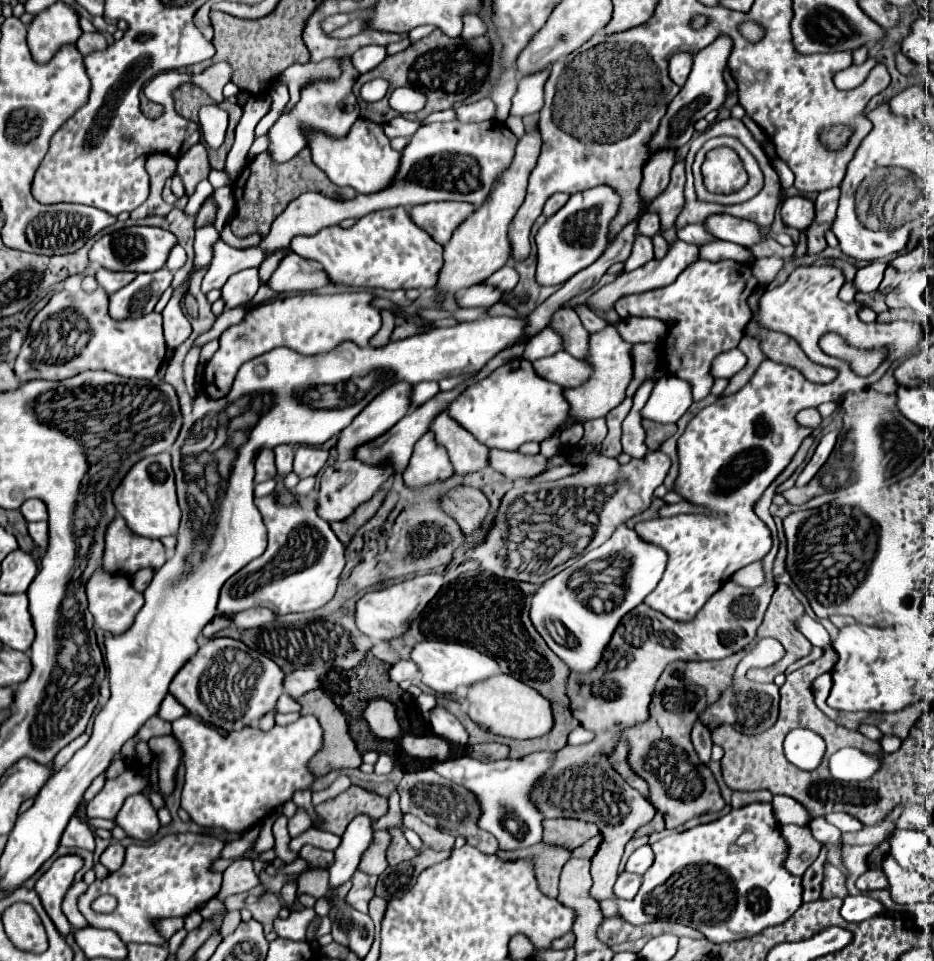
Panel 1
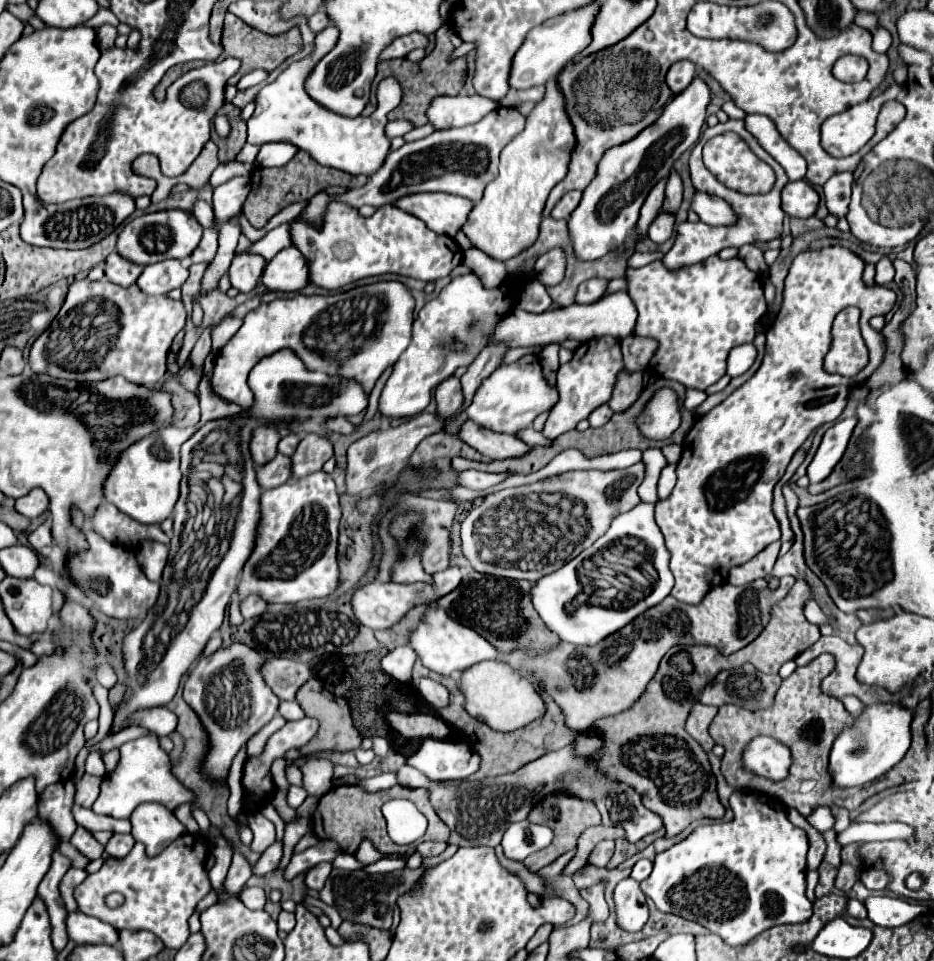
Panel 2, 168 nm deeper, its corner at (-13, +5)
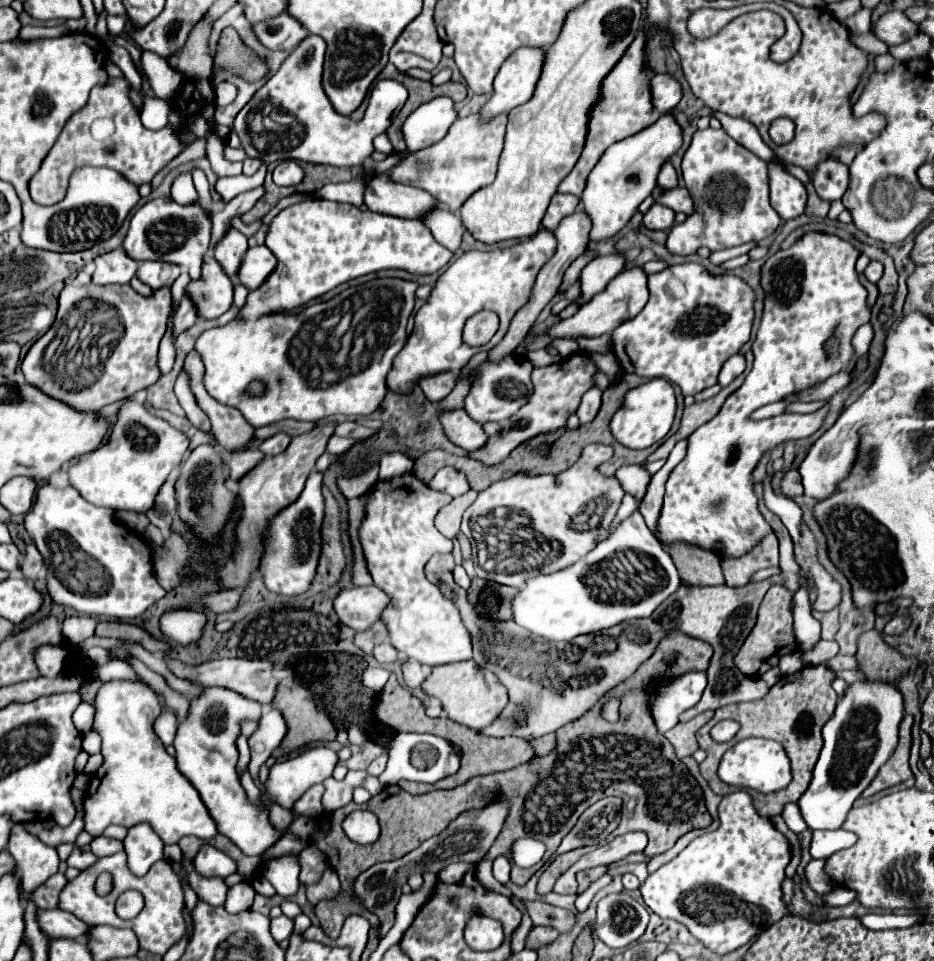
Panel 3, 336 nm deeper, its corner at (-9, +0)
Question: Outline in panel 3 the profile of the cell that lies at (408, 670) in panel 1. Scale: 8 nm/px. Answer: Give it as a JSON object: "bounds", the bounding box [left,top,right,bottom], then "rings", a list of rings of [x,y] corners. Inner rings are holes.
{"bounds":[373,644,399,664],"rings":[[[379,644],[379,646],[375,646],[373,656],[381,664],[391,664],[391,662],[397,662],[399,660],[397,658],[397,650],[391,644]]]}

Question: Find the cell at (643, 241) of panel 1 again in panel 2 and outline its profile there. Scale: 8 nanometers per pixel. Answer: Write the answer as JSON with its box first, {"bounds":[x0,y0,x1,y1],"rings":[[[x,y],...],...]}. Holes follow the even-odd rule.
{"bounds":[649,211,675,245],"rings":[[[661,211],[655,217],[655,221],[649,225],[649,239],[655,241],[657,245],[665,243],[673,233],[673,225],[675,225],[675,215],[667,213],[667,211]]]}

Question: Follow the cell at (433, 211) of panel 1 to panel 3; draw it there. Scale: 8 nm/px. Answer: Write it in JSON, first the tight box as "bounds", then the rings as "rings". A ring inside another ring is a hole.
{"bounds":[365,174,441,220],"rings":[[[379,174],[369,182],[365,190],[365,204],[371,212],[409,220],[423,220],[433,210],[441,208],[441,202],[429,192],[395,184],[387,180],[385,174]]]}

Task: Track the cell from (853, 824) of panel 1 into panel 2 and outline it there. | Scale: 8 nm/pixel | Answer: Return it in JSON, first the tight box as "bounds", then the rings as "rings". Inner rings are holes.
{"bounds":[805,807,833,831],"rings":[[[817,807],[811,815],[805,817],[807,823],[811,823],[817,831],[827,831],[833,827],[833,813],[829,811],[829,807]]]}

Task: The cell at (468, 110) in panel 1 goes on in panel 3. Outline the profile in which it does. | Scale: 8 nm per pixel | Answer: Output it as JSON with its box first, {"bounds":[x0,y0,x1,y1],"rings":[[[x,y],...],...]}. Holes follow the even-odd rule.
{"bounds":[403,96,459,152],"rings":[[[437,96],[419,106],[403,124],[407,152],[427,148],[445,138],[457,116],[459,112],[455,110],[453,100],[447,96]]]}

